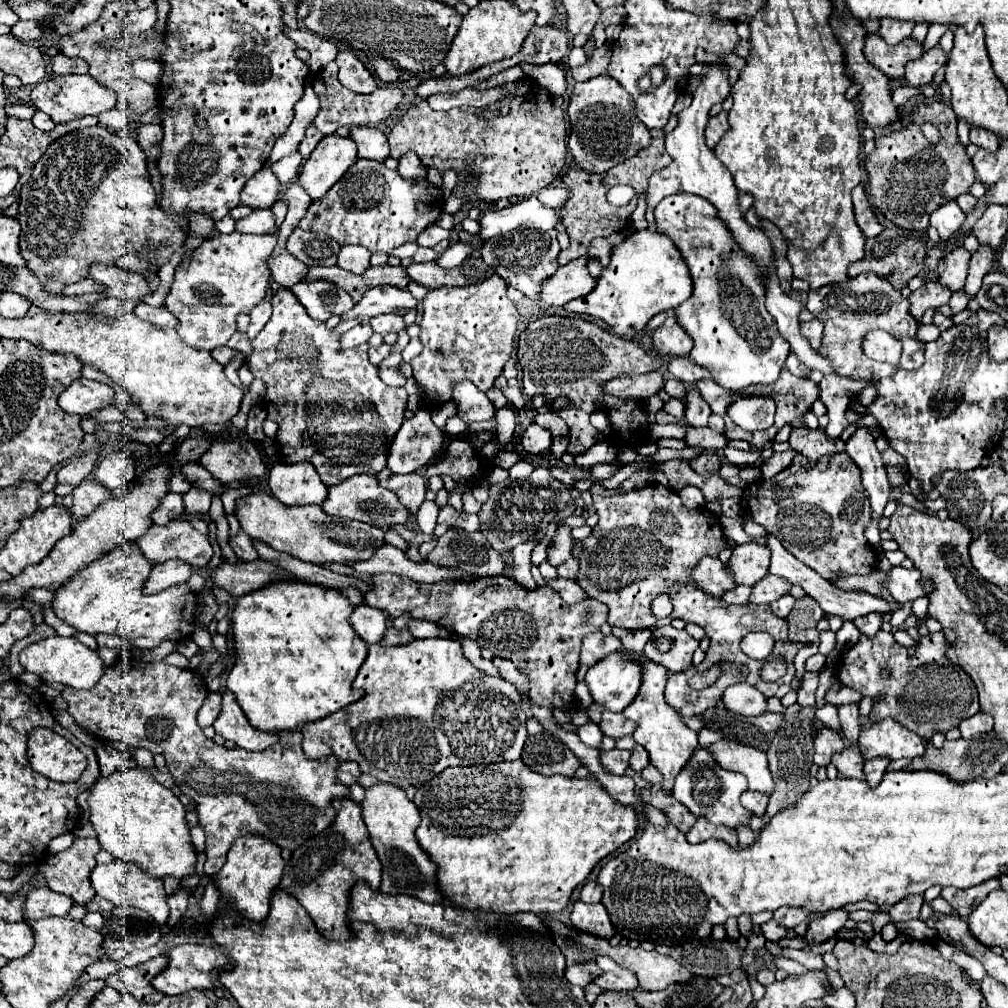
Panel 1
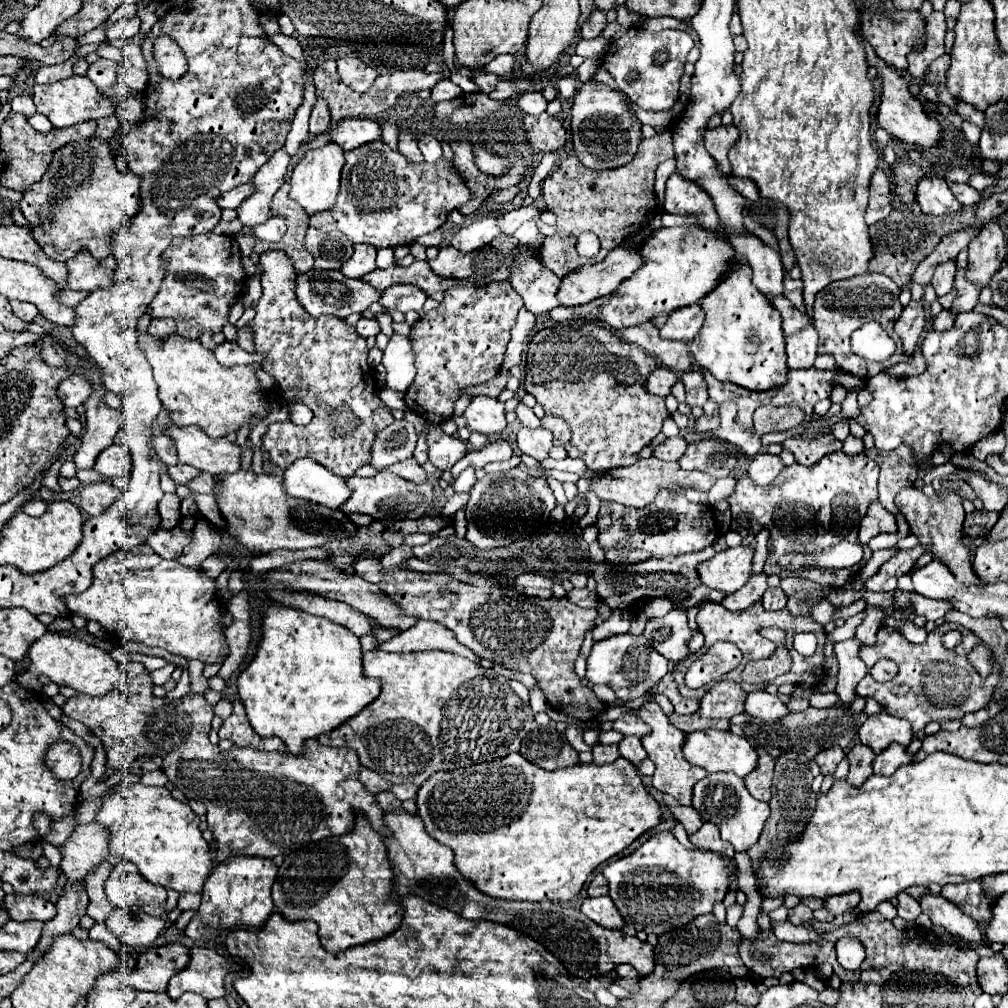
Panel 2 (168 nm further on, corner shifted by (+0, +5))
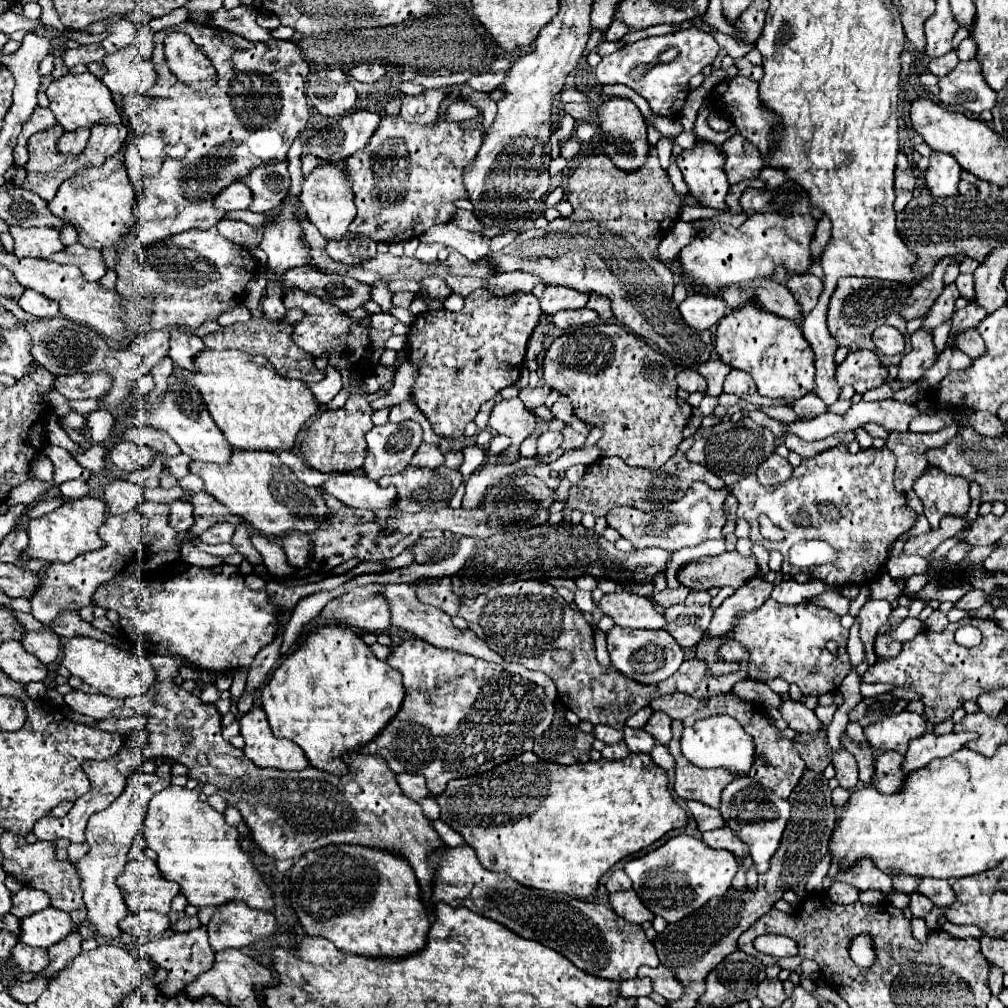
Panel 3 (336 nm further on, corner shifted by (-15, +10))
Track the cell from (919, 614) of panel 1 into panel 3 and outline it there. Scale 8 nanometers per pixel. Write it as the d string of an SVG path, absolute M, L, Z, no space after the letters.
M971 589L963 599L959 599L957 603L955 603L955 607L957 609L979 609L979 607L983 607L987 603L987 595L983 595L983 591L975 591L975 589Z

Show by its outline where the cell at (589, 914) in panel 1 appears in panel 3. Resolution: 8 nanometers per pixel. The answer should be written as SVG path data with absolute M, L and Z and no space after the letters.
M621 891L621 893L611 893L609 895L609 903L613 907L613 911L617 915L621 915L623 919L629 919L631 923L645 923L645 921L653 921L653 913L641 903L641 899L637 897L635 891Z

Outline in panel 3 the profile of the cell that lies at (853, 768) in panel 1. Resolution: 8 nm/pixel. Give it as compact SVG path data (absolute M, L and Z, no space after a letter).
M895 751L881 753L875 763L875 789L881 793L899 791L899 787L903 787L903 779L907 779L903 773L903 755Z

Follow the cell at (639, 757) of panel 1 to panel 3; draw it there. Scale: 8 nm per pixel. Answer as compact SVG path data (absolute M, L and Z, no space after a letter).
M625 727L623 733L625 733L623 741L627 743L631 753L649 753L653 749L653 745L655 745L655 739L651 735L647 735L647 731L643 731L643 729Z

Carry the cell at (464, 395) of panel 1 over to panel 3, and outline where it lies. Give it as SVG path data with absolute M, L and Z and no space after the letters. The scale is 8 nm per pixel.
M519 397L501 401L493 407L489 417L489 429L503 433L513 445L521 445L537 427L537 417L521 403Z

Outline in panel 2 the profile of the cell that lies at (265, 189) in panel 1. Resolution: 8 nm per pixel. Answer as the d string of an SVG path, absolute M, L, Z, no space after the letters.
M252 182L240 184L240 188L234 188L234 190L226 192L224 196L220 196L218 206L220 208L238 208L248 196L252 196L252 188L256 188Z

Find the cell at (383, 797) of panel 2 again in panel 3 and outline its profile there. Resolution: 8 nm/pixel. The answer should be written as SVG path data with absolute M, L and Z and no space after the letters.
M434 798L421 799L419 804L421 805L425 816L429 819L437 820L440 818L440 808Z

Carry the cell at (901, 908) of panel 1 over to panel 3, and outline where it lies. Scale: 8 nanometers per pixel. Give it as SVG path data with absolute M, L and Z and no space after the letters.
M911 893L909 909L911 909L913 917L925 917L931 911L931 907L933 907L931 899L927 899L925 895L919 895L919 893Z

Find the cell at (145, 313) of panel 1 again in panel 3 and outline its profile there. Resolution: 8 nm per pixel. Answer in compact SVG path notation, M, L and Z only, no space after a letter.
M173 331L169 357L171 357L175 369L195 371L193 359L195 359L195 355L199 355L203 349L205 349L205 347L203 347L201 337L187 335L187 333L181 333L181 331Z

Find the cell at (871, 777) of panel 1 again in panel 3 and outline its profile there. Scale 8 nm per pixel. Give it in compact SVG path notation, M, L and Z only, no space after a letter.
M925 733L909 743L909 749L905 753L905 765L903 771L911 773L921 767L925 767L933 759L943 759L949 757L951 753L963 749L967 743L979 739L975 733L949 733L949 735L933 735Z

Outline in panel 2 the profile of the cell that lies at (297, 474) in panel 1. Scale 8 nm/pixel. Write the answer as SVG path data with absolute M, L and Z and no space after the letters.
M296 460L284 474L284 492L292 498L312 500L326 508L340 508L350 498L350 490L344 478L334 476L314 460Z

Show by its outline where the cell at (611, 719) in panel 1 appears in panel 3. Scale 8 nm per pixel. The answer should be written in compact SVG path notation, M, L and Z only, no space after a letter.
M655 711L643 729L661 745L667 745L671 741L671 717L665 713Z

